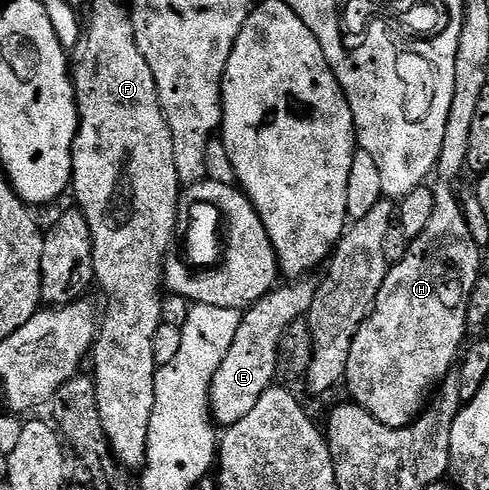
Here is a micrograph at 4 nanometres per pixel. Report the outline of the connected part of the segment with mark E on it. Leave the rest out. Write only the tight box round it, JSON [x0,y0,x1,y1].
[212,277,318,429]

